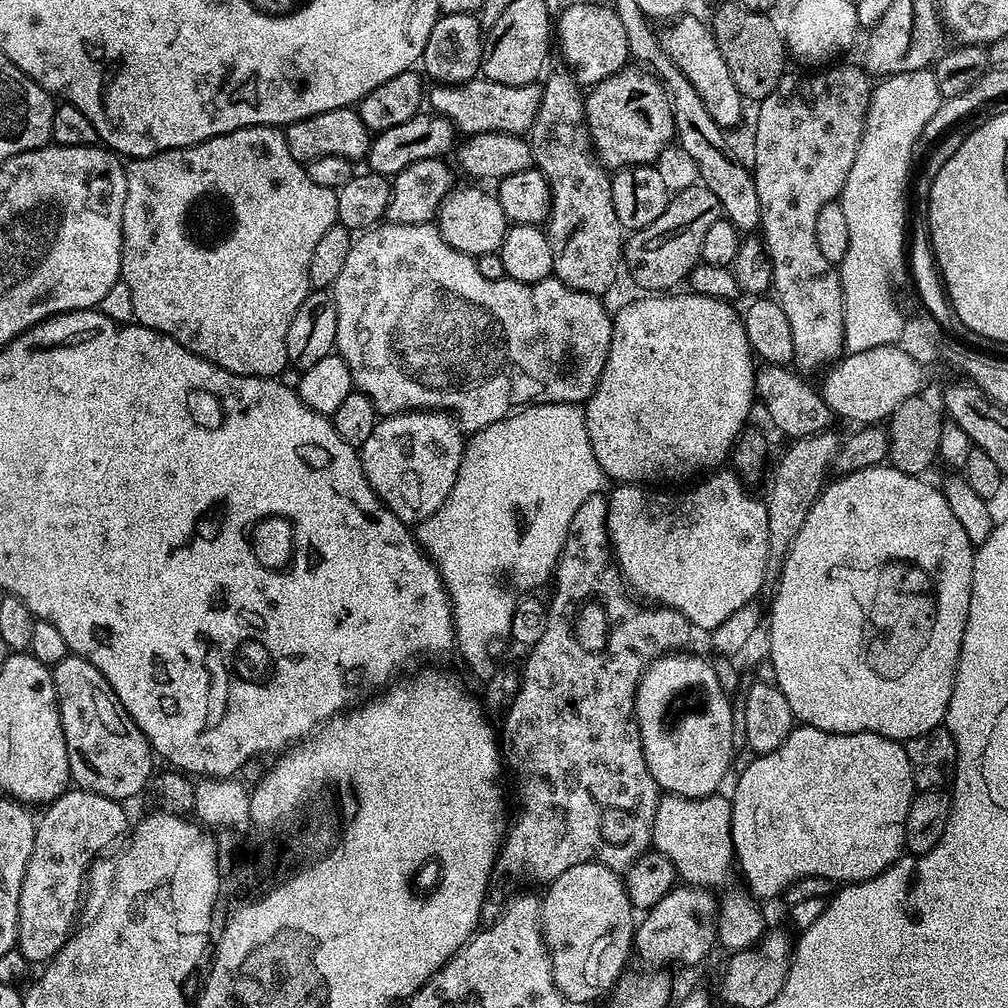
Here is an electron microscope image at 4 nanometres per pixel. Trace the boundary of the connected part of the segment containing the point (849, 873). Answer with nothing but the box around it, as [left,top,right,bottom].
[730,726,918,901]

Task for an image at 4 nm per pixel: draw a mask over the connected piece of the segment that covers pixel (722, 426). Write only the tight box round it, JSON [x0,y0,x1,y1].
[584,290,757,484]

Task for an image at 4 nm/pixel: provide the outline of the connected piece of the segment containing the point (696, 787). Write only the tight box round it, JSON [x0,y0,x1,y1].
[635,652,734,800]

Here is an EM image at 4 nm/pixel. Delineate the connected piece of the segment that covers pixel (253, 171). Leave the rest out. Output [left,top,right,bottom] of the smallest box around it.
[120,124,337,377]

